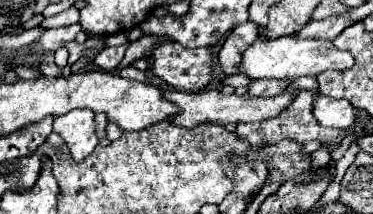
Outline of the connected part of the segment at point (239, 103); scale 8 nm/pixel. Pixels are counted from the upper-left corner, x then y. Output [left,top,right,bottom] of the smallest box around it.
[164,89,298,127]

